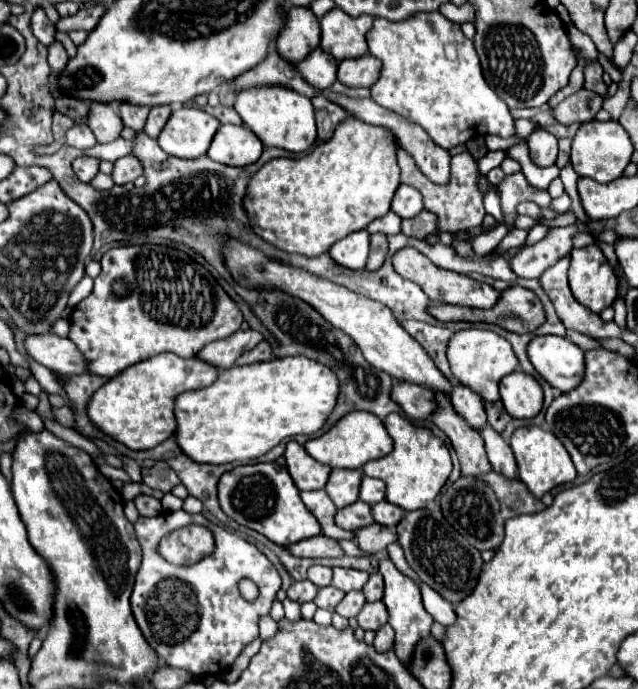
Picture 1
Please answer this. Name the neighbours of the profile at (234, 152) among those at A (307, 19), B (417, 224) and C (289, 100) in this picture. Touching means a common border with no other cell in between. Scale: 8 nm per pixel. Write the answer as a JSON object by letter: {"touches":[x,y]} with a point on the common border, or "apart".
{"A":"apart","B":"apart","C":{"touches":[254,133]}}

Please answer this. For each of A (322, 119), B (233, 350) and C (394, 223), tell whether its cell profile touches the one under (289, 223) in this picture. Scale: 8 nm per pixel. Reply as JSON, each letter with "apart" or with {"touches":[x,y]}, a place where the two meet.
{"A":{"touches":[334,131]},"B":"apart","C":{"touches":[377,217]}}

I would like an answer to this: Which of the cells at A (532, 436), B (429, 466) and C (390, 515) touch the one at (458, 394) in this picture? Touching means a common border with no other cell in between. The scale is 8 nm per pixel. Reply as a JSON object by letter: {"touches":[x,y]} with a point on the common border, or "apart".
{"A":"apart","B":"apart","C":"apart"}

